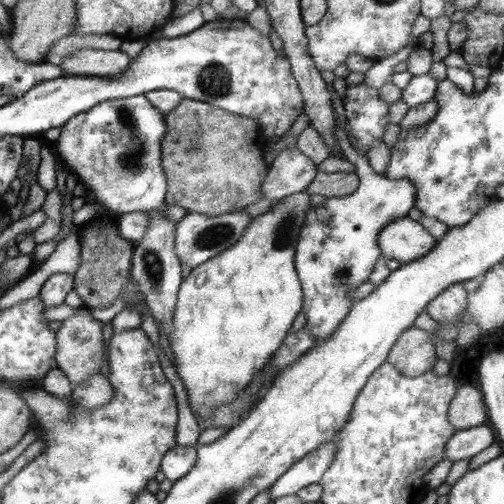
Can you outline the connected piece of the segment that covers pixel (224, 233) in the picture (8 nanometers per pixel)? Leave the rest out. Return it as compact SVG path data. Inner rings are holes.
M243 211L214 217L199 212L186 213L174 227L173 245L176 257L182 265L196 269L236 245L246 228L252 224L252 220L253 218Z

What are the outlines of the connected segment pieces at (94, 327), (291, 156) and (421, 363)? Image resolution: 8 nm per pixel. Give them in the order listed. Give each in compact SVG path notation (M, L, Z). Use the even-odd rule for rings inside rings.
M79 310L76 314L69 316L62 321L62 326L57 330L57 367L70 380L72 386L79 386L83 380L91 378L95 374L100 374L102 370L102 328L104 323L88 314L83 310Z
M296 146L284 148L268 168L268 176L262 185L262 199L277 201L308 189L318 171Z
M414 326L398 337L396 344L390 349L388 361L406 378L422 376L436 364L435 347L430 340L430 333Z

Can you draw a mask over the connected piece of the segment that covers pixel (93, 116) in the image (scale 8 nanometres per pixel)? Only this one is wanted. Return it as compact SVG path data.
M143 94L126 98L113 98L109 101L99 102L94 108L86 111L86 113L78 114L77 117L70 119L69 122L66 122L65 126L62 126L61 128L62 134L60 134L58 141L55 142L53 152L68 172L76 177L77 183L86 185L86 189L88 189L88 195L86 197L89 201L99 204L101 208L104 208L104 212L108 215L115 216L116 219L120 215L134 212L146 213L165 205L165 197L168 193L168 176L165 174L162 160L161 143L168 133L168 124L165 123L165 115L162 114L162 111L159 111Z

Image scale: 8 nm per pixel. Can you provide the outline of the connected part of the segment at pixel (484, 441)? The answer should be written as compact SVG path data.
M487 423L459 430L449 438L448 446L445 448L445 458L452 462L472 458L476 453L486 450L494 441L496 441L494 431Z

